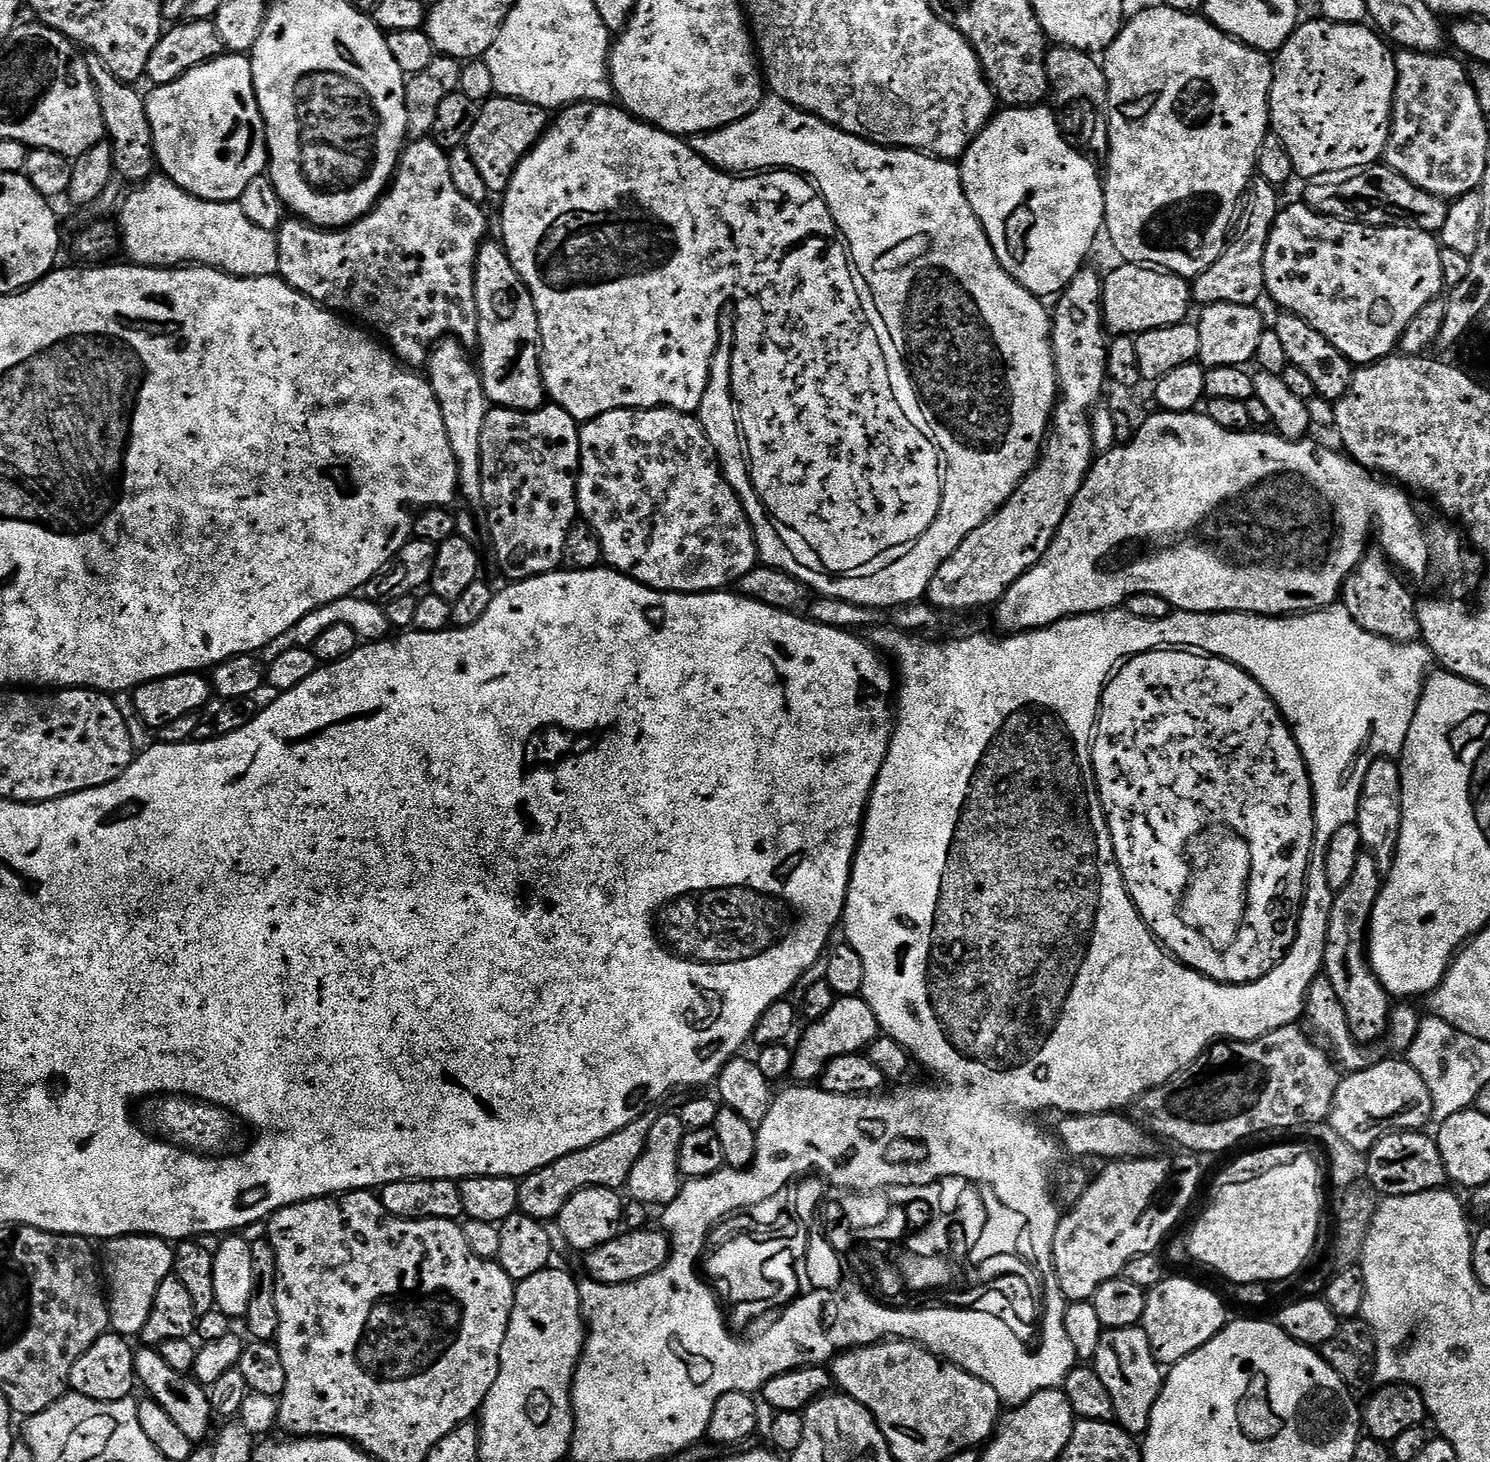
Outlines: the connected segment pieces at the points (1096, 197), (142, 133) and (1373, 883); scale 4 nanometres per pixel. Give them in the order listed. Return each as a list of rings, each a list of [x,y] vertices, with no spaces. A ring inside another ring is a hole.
[[[1037,106],[1035,108],[1009,108],[997,111],[996,115],[988,121],[988,125],[980,131],[979,136],[972,139],[972,145],[965,150],[959,161],[960,177],[966,198],[974,210],[974,214],[982,222],[986,234],[990,238],[990,246],[994,246],[994,254],[998,262],[1020,283],[1027,292],[1041,298],[1059,297],[1060,293],[1067,288],[1068,283],[1085,267],[1088,255],[1096,244],[1096,235],[1101,235],[1104,228],[1104,185],[1101,173],[1096,173],[1096,168],[1091,159],[1083,152],[1072,147],[1065,135],[1060,130],[1060,121],[1057,113],[1048,109],[1048,106]]]
[[[89,55],[87,62],[90,78],[94,82],[98,94],[98,102],[102,106],[104,131],[112,146],[116,176],[125,185],[132,184],[128,186],[145,184],[147,180],[152,179],[158,168],[145,97],[142,92],[140,96],[139,87],[114,78],[114,74],[110,74],[110,70],[106,70],[106,62],[102,62],[102,58]]]
[[[1361,851],[1350,882],[1346,882],[1343,890],[1332,897],[1330,931],[1326,934],[1323,975],[1334,986],[1334,994],[1338,994],[1338,1002],[1342,1002],[1346,1010],[1350,1034],[1354,1034],[1357,1042],[1365,1046],[1372,1046],[1375,1040],[1383,1041],[1387,1037],[1388,1022],[1392,1019],[1394,1007],[1388,991],[1374,974],[1372,963],[1368,960],[1368,927],[1384,881],[1385,877],[1372,853]]]

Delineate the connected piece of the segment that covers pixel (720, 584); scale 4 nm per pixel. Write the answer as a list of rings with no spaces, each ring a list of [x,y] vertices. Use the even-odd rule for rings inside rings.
[[[662,407],[623,408],[610,410],[598,418],[587,421],[580,428],[580,475],[576,478],[576,501],[580,507],[579,515],[583,523],[590,525],[596,532],[607,567],[659,592],[703,594],[728,590],[746,574],[750,574],[750,570],[758,567],[760,547],[756,545],[756,532],[748,520],[744,503],[724,477],[724,469],[721,468],[720,461],[716,459],[716,451],[713,450],[712,443],[706,438],[699,419],[695,415]]]

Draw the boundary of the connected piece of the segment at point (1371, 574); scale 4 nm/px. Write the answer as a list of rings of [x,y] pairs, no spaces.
[[[1369,551],[1364,557],[1364,561],[1352,572],[1348,581],[1344,584],[1342,593],[1342,606],[1370,634],[1378,634],[1387,640],[1394,640],[1397,644],[1410,644],[1421,639],[1420,623],[1416,613],[1417,597],[1412,597],[1412,592],[1400,581],[1401,573],[1390,563],[1387,555],[1383,551]]]

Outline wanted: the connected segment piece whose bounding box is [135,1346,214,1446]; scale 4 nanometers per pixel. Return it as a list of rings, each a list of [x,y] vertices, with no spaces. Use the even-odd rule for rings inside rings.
[[[140,1346],[135,1349],[135,1353],[136,1378],[139,1387],[141,1389],[144,1387],[148,1391],[145,1392],[147,1399],[158,1402],[158,1406],[162,1406],[162,1410],[166,1410],[166,1414],[170,1414],[170,1418],[174,1418],[178,1430],[182,1430],[182,1434],[186,1434],[186,1438],[190,1438],[193,1446],[203,1445],[207,1441],[204,1439],[208,1435],[210,1435],[209,1437],[213,1435],[212,1420],[214,1421],[207,1387],[202,1386],[200,1381],[191,1375],[172,1369],[166,1363],[166,1358],[162,1358],[155,1347]]]

